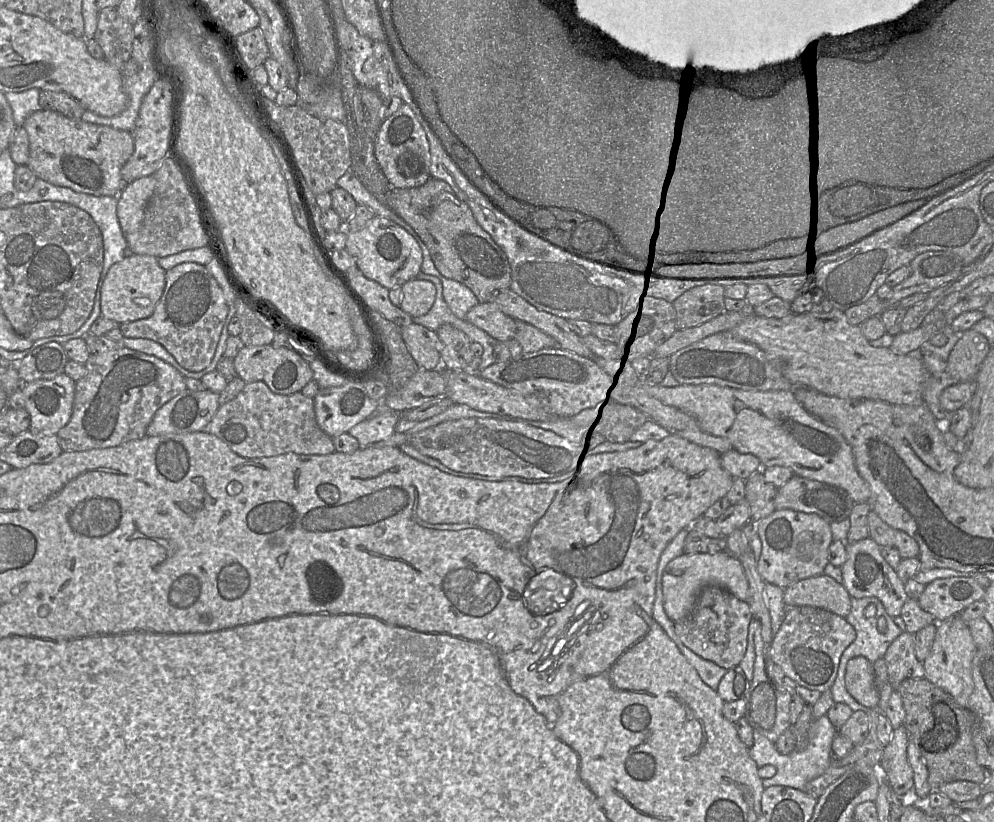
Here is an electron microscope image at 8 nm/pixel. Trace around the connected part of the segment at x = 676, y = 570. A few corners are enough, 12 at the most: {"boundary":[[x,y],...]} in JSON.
{"boundary":[[729,552],[683,554],[662,577],[663,606],[685,618],[718,586],[748,603],[749,584]]}

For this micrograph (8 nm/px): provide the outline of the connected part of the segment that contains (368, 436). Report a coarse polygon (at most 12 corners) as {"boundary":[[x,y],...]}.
{"boundary":[[377,411],[348,432],[360,448],[390,438],[400,413]]}

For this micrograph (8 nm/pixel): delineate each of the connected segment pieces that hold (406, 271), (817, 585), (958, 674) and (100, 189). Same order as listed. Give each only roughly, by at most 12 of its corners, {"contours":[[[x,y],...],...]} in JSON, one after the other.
{"contours":[[[375,215],[349,232],[362,274],[399,287],[420,272],[422,251],[403,227]],[[822,574],[784,589],[786,607],[812,606],[846,617],[851,596]],[[959,616],[937,622],[924,678],[968,709],[978,647]],[[40,109],[28,168],[54,186],[118,196],[131,131]]]}

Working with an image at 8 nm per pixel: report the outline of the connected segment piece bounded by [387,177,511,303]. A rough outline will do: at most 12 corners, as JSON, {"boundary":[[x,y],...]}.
{"boundary":[[447,182],[390,185],[387,206],[479,303],[510,289],[505,253]]}

